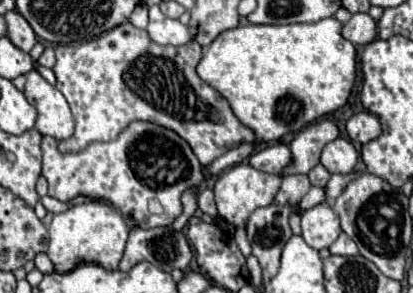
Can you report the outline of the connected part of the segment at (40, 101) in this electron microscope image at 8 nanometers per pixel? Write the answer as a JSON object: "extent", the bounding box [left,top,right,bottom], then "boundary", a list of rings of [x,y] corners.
{"extent":[25,71,75,139],"boundary":[[[37,71],[27,73],[25,85],[27,101],[37,109],[35,129],[41,135],[49,135],[55,139],[69,139],[75,129],[75,121],[71,109],[63,97],[63,93],[47,83]]]}

